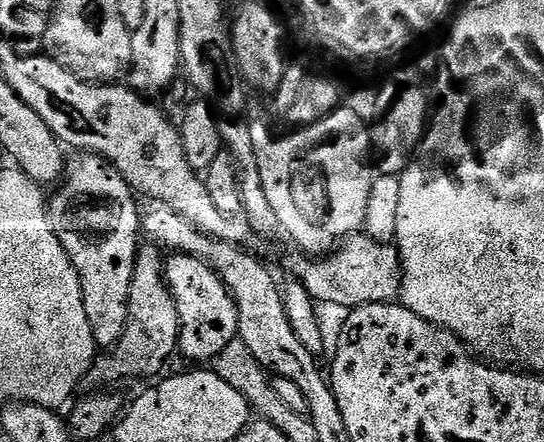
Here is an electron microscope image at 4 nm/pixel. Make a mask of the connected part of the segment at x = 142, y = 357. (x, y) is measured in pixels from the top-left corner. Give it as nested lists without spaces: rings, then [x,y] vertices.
[[[144,246],[136,254],[136,265],[134,266],[134,278],[130,282],[130,302],[128,303],[128,321],[122,338],[116,343],[115,348],[107,354],[101,355],[93,364],[92,369],[84,375],[83,387],[88,390],[104,390],[107,384],[120,384],[123,380],[148,380],[151,376],[159,377],[168,359],[177,355],[180,347],[180,315],[176,299],[172,291],[168,289],[168,282],[164,278],[165,257],[161,249],[156,246]]]

